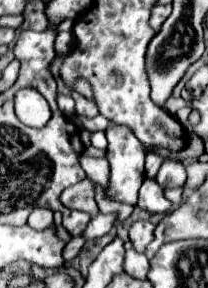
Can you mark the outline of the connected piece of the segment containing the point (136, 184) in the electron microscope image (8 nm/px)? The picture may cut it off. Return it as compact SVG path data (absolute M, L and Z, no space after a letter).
M109 124L107 134L107 160L110 166L109 186L105 193L111 200L125 202L135 206L139 188L145 180L145 150L137 138L133 138L133 130L121 124Z

